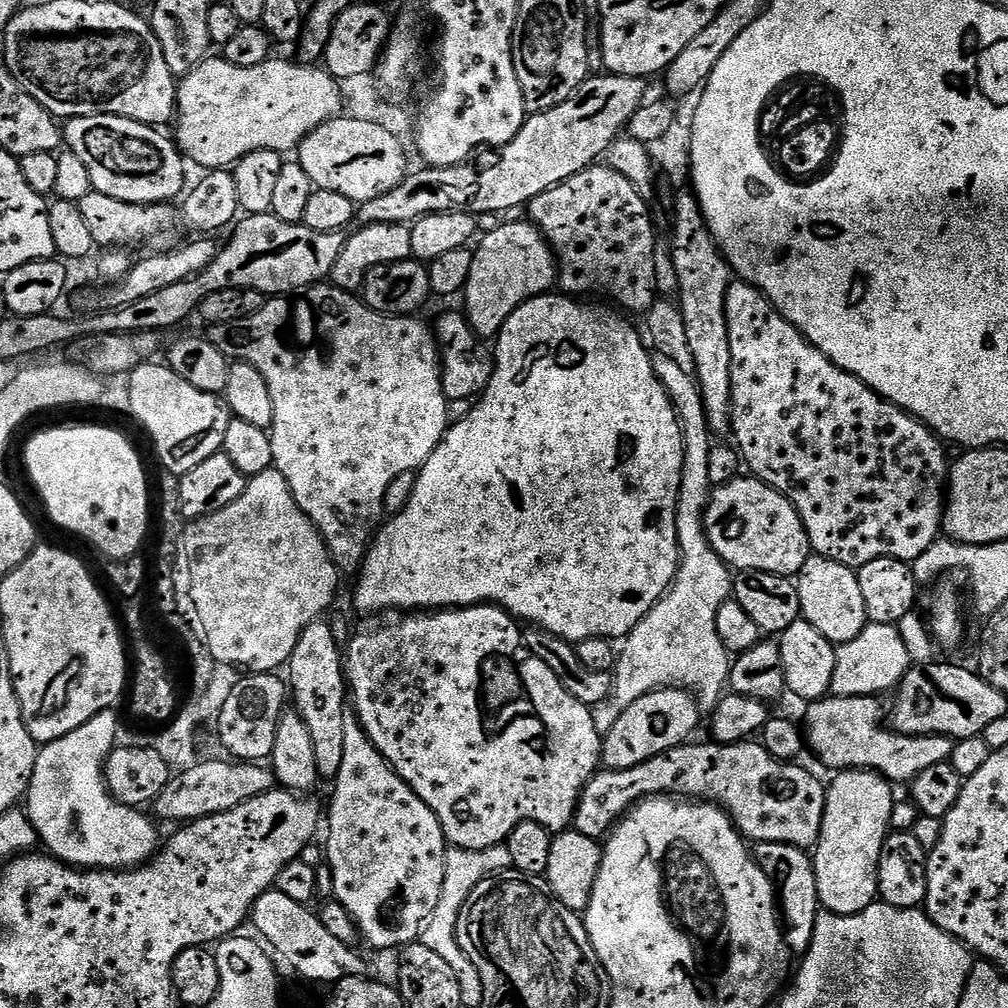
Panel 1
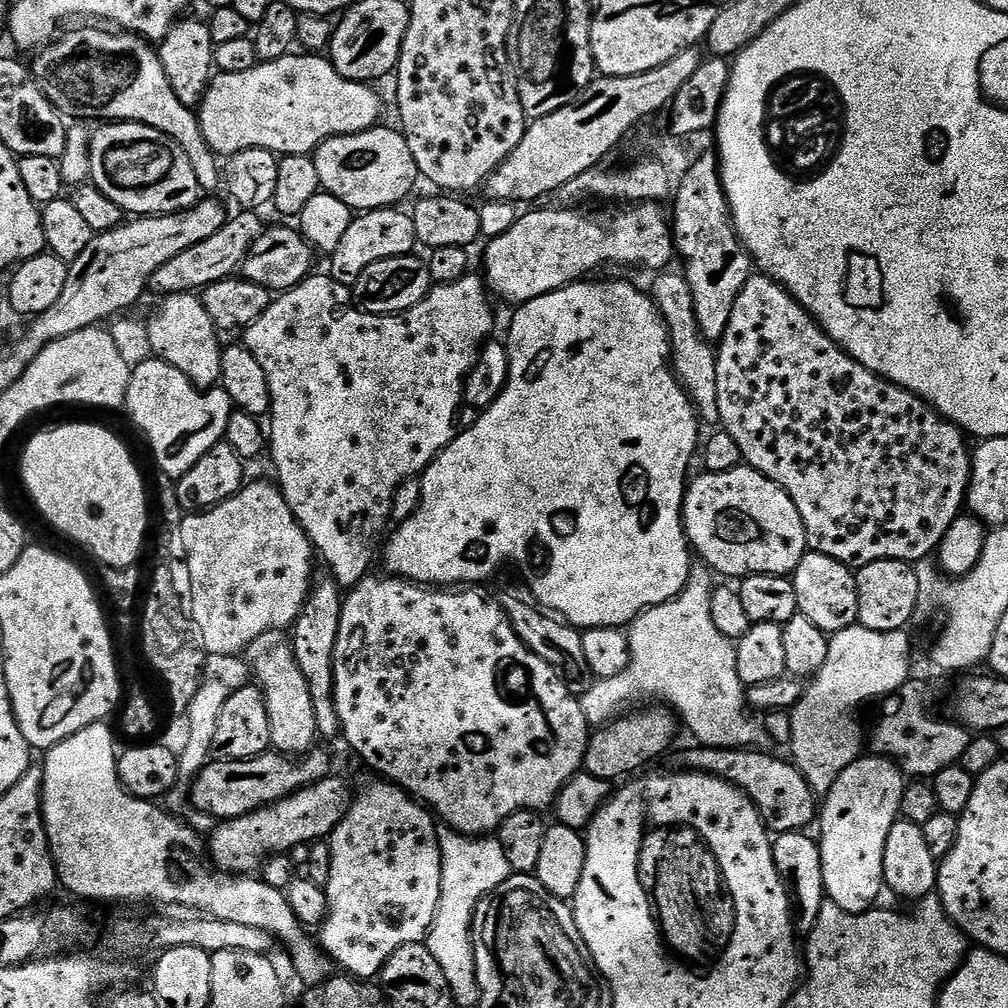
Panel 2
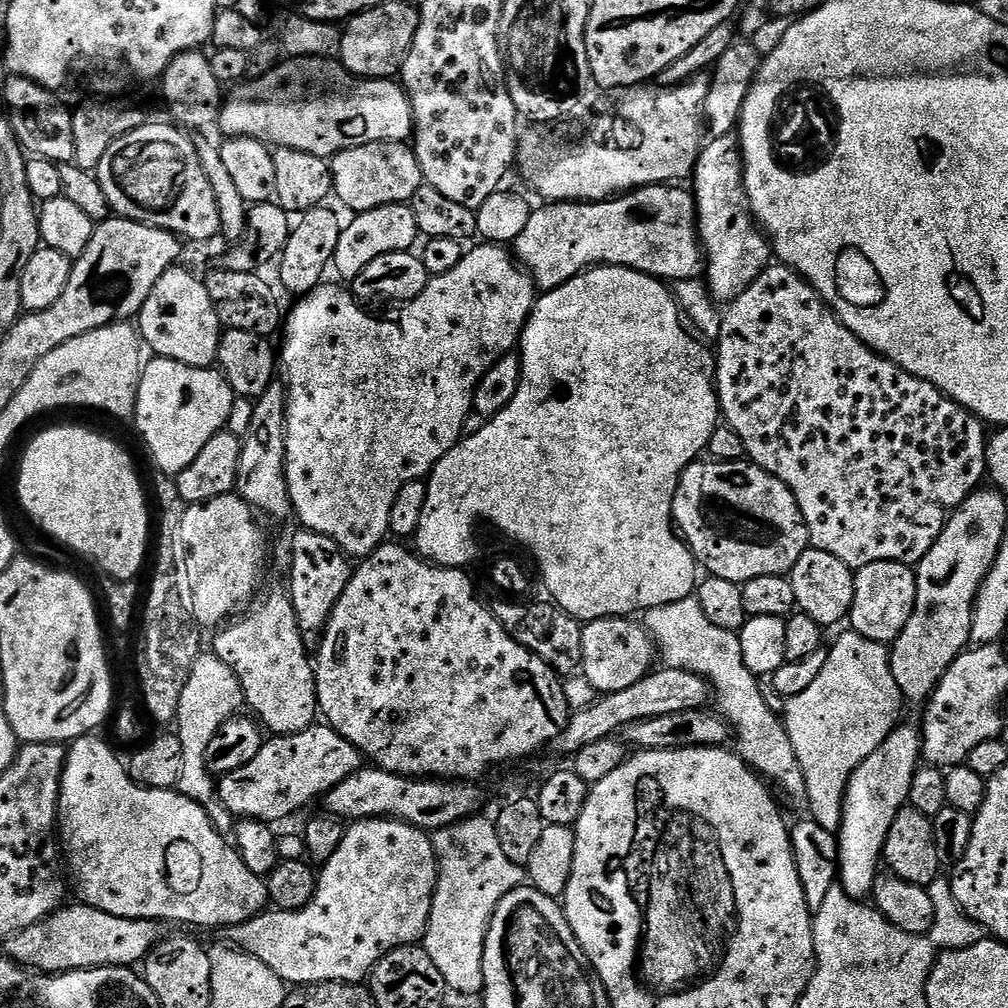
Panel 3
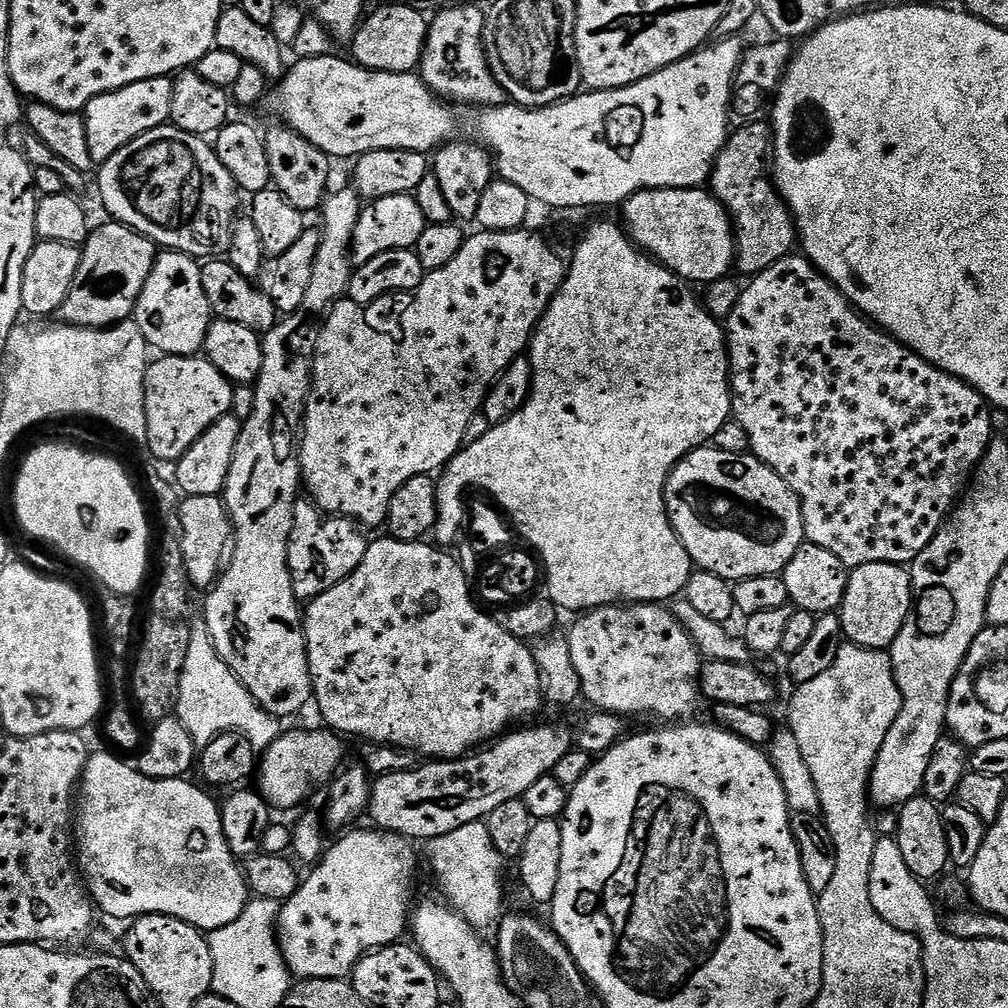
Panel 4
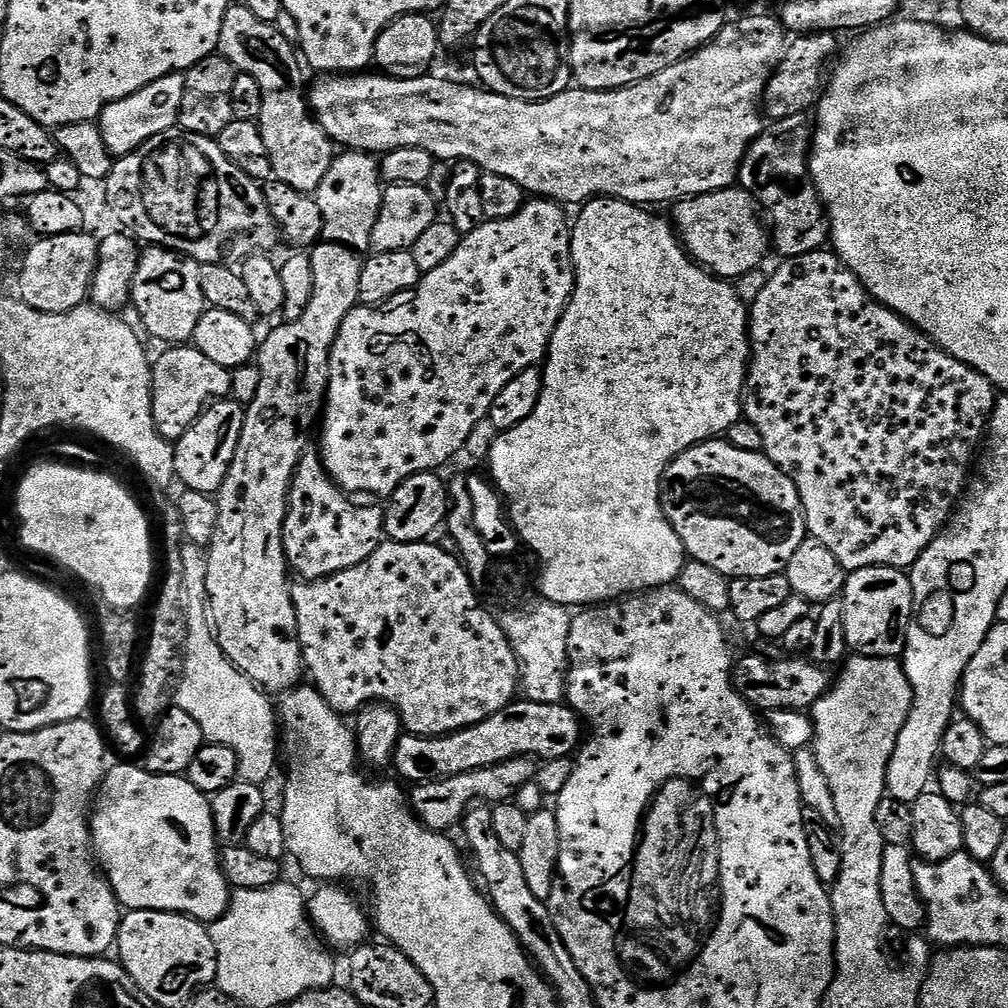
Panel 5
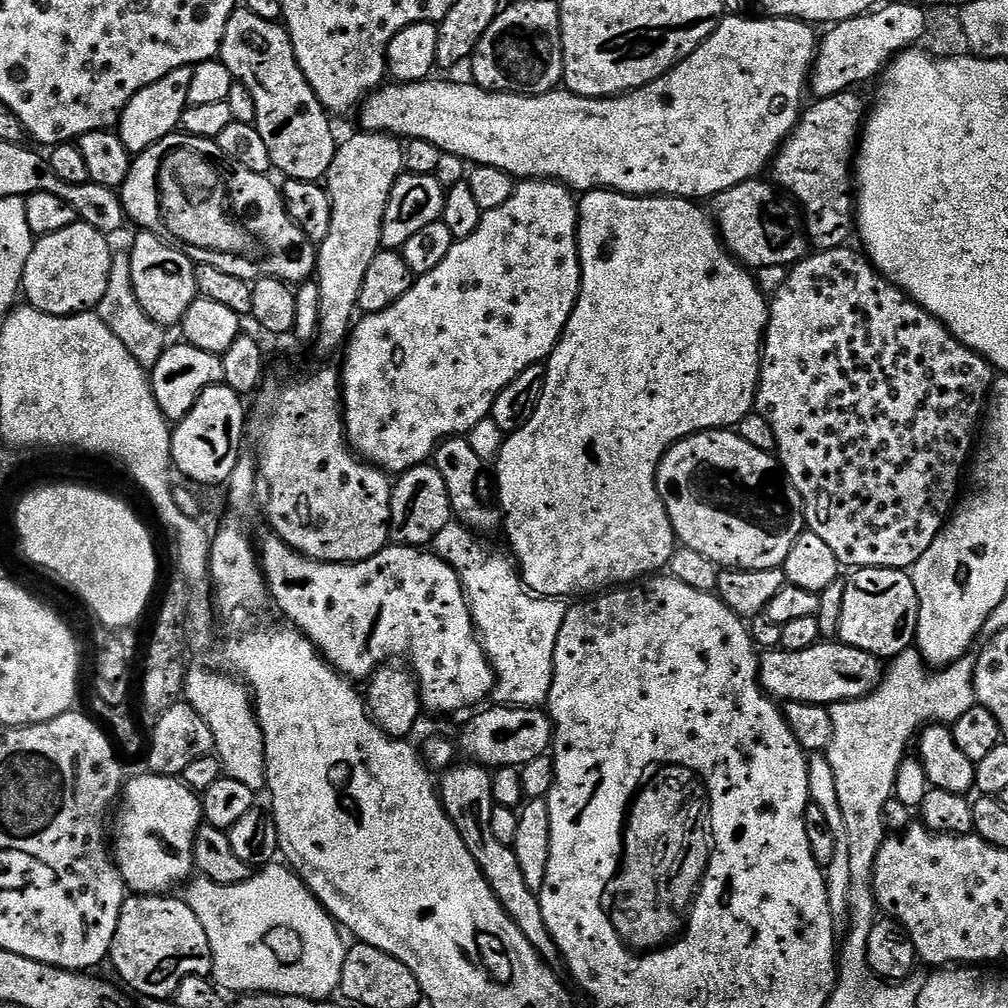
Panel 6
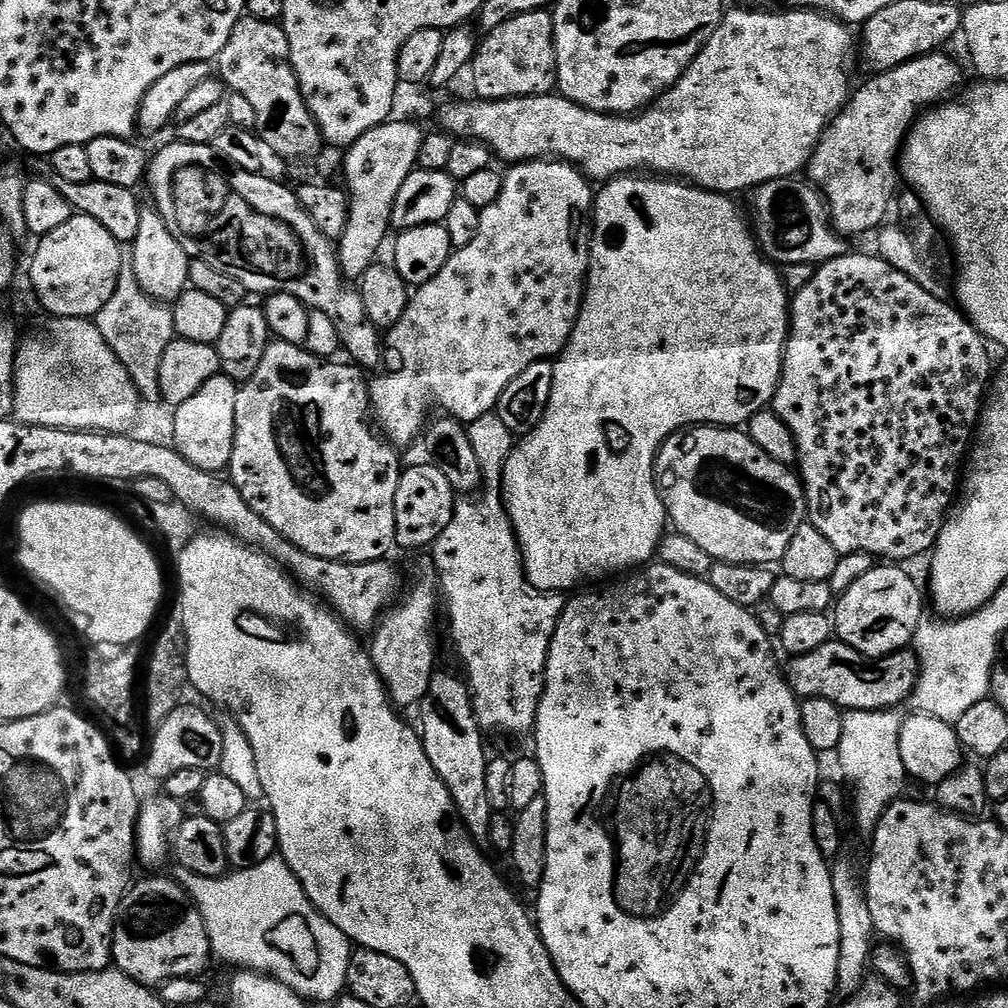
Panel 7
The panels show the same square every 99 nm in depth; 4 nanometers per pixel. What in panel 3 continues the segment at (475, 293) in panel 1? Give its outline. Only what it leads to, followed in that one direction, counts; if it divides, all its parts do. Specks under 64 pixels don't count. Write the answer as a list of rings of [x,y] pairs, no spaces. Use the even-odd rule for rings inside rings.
[[[648,184],[607,200],[591,202],[548,202],[530,214],[522,234],[514,241],[514,255],[525,272],[532,277],[537,289],[557,288],[580,272],[601,264],[633,268],[657,280],[675,282],[694,279],[705,271],[704,250],[700,246],[700,231],[696,229],[696,200],[684,186]]]

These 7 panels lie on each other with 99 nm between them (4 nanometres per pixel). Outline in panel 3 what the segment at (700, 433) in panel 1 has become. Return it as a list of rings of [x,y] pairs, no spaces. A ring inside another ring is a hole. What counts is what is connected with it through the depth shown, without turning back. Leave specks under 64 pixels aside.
[[[695,595],[686,597],[682,602],[670,602],[666,606],[648,609],[643,613],[642,623],[652,636],[659,659],[667,667],[693,672],[711,684],[715,700],[717,699],[716,704],[714,700],[715,711],[734,725],[736,755],[741,756],[748,763],[749,768],[755,770],[765,779],[774,780],[780,784],[794,801],[800,804],[807,803],[805,778],[802,775],[801,767],[798,766],[797,754],[794,753],[794,746],[791,745],[789,732],[785,730],[783,719],[774,710],[770,710],[770,706],[766,706],[761,681],[750,670],[746,670],[746,666],[742,662],[742,646],[739,635],[714,626],[714,622],[710,622],[710,618],[706,618],[706,614],[702,614],[702,606],[696,600]]]

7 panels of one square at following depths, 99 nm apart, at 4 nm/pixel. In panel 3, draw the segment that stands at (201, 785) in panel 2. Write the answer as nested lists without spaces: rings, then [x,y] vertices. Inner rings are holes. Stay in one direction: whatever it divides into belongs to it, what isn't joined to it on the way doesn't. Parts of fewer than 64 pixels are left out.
[[[317,722],[298,734],[265,739],[256,757],[246,762],[246,766],[238,766],[238,770],[219,777],[220,800],[225,810],[233,812],[236,818],[253,822],[284,820],[311,800],[319,801],[327,796],[338,782],[350,778],[360,767],[360,751],[327,723]]]

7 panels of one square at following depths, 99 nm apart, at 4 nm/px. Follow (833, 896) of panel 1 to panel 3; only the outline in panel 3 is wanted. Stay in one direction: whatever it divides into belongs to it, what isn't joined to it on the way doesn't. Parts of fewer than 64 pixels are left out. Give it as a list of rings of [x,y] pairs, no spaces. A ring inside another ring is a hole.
[[[898,726],[886,742],[854,770],[844,795],[842,822],[838,833],[838,883],[854,898],[864,898],[875,888],[876,871],[882,868],[886,834],[890,822],[908,804],[910,778],[922,760],[922,732],[919,727]]]

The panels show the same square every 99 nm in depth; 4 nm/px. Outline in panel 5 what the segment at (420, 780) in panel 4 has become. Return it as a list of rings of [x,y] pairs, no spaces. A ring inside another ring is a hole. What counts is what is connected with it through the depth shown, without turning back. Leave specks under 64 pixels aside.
[[[519,756],[496,764],[492,768],[483,768],[445,780],[418,784],[410,792],[412,810],[430,830],[447,833],[448,828],[454,827],[455,824],[457,827],[463,821],[464,813],[477,801],[487,802],[492,806],[511,801],[522,786],[533,783],[536,769],[537,765],[529,757]]]

